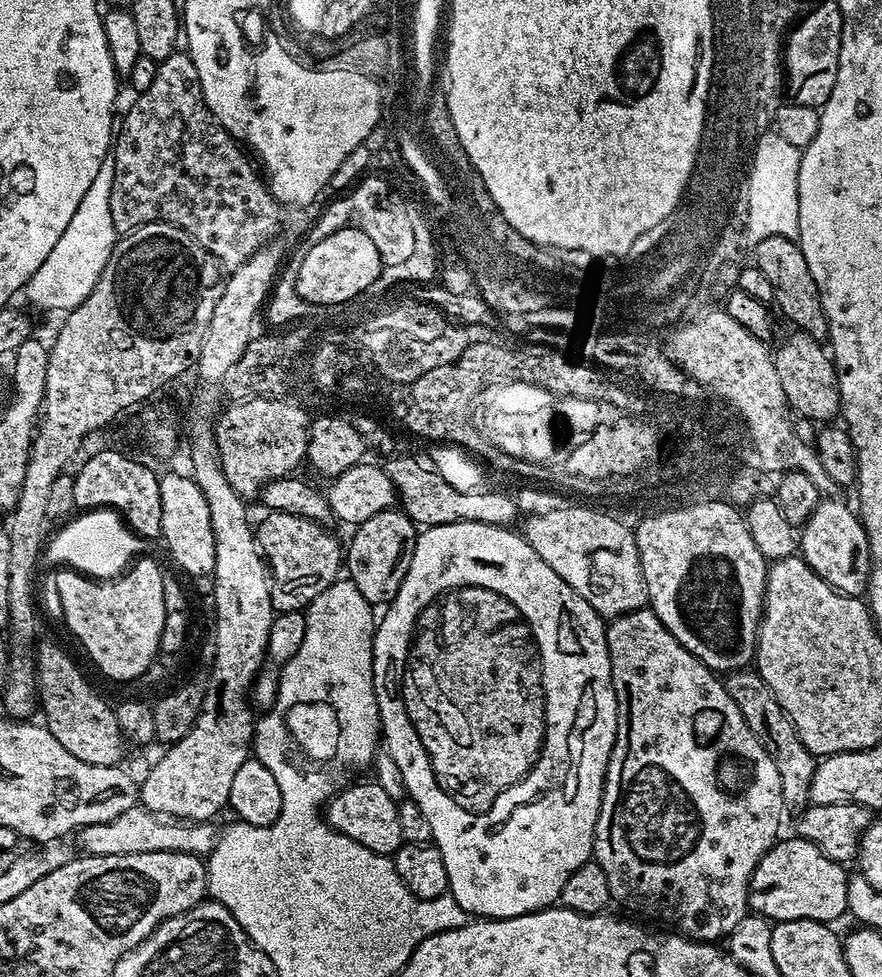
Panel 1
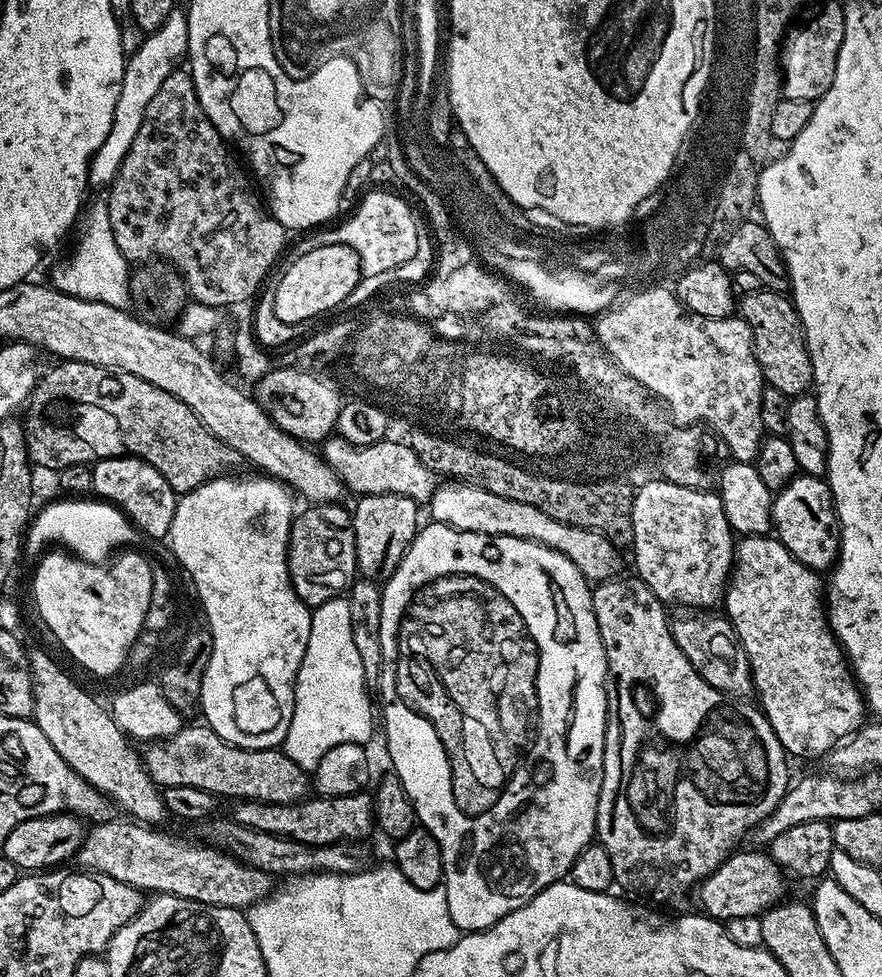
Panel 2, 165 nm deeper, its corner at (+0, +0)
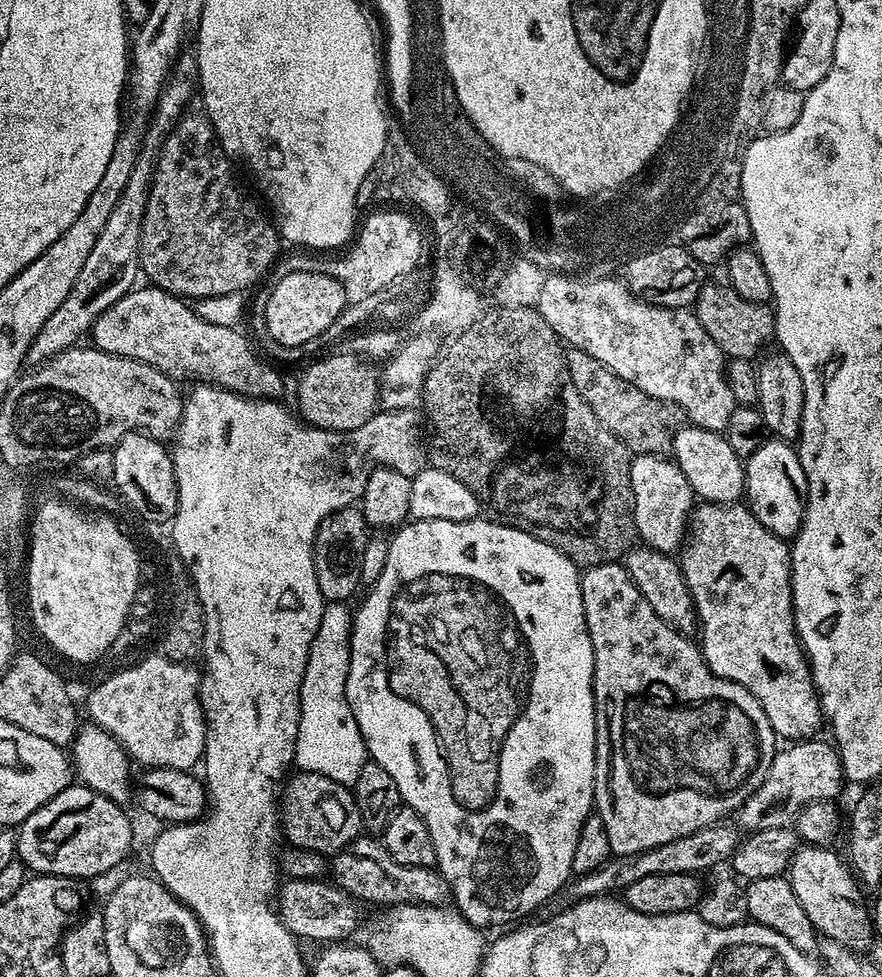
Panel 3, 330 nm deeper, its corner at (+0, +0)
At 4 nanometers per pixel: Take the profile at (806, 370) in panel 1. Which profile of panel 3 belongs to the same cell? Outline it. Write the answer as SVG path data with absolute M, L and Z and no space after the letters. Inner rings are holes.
M720 274L717 280L705 279L694 311L702 330L706 330L706 334L714 338L725 357L733 360L755 361L769 347L767 344L773 343L776 335L775 311L768 304L755 304L738 298L738 290L734 290L734 286L728 284L728 277L724 274Z

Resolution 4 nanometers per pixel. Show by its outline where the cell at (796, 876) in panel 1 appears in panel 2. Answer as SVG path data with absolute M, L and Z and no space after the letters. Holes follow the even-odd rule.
M737 850L698 885L699 911L713 920L727 922L734 918L763 916L769 908L781 903L784 896L785 873L764 850Z

